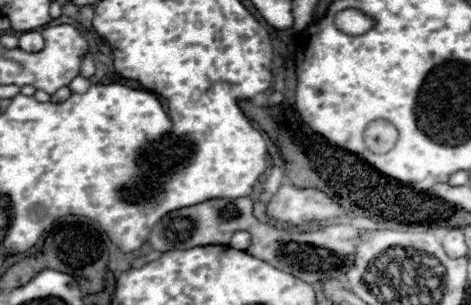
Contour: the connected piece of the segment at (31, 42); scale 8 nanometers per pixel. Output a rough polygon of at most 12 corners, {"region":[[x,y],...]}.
{"region":[[26,31],[18,39],[24,51],[40,51],[44,37],[40,31]]}

